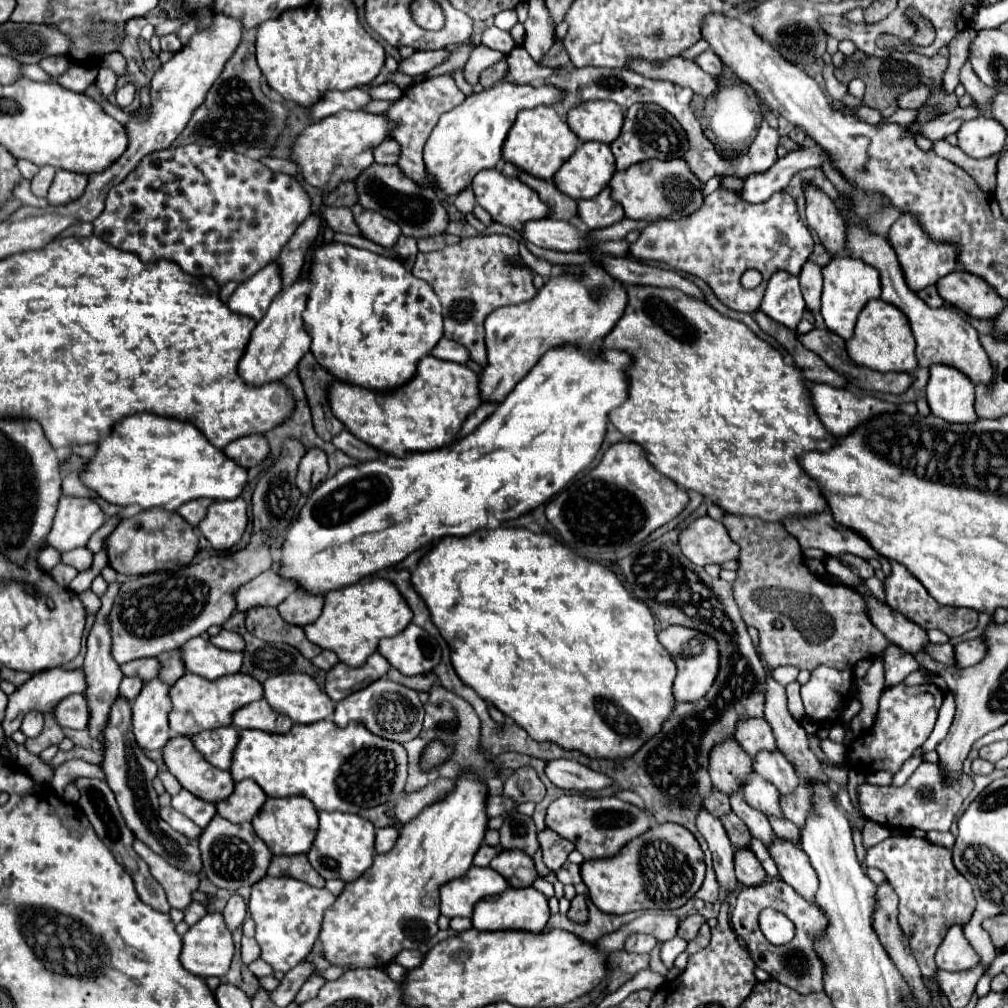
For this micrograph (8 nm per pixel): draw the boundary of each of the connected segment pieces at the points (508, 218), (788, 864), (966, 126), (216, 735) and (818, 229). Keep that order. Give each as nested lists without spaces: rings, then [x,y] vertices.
[[[484,170],[484,172],[476,174],[476,178],[472,182],[472,190],[476,194],[476,202],[492,216],[494,222],[512,228],[518,234],[522,234],[522,228],[526,222],[544,220],[550,214],[548,204],[544,204],[532,188],[528,188],[524,182],[520,182],[516,178],[506,178],[498,170]]]
[[[778,836],[766,848],[778,866],[780,878],[796,888],[804,900],[812,902],[812,894],[816,894],[816,872],[812,870],[804,850],[800,850],[796,842],[788,842]]]
[[[988,116],[968,120],[958,130],[958,146],[972,158],[988,158],[1004,148],[1006,130]]]
[[[224,726],[216,730],[206,730],[202,734],[190,736],[194,748],[216,768],[228,770],[232,760],[232,750],[238,742],[238,730],[234,726]]]
[[[816,186],[806,188],[806,222],[818,234],[830,256],[842,254],[846,248],[846,226],[836,204]]]

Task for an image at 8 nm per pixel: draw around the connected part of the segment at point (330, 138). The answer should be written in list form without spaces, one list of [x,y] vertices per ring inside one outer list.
[[[344,110],[340,114],[328,116],[320,122],[306,126],[302,134],[296,138],[290,158],[298,164],[308,184],[316,186],[322,194],[330,194],[340,184],[354,180],[356,174],[364,170],[364,166],[370,166],[374,162],[372,146],[388,138],[388,130],[392,130],[392,122],[388,122],[382,114]]]

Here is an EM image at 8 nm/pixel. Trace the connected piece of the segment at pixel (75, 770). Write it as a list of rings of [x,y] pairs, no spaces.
[[[68,760],[54,768],[54,778],[52,778],[52,788],[63,800],[64,786],[70,784],[74,778],[104,778],[104,772],[100,766],[84,762],[84,760]]]

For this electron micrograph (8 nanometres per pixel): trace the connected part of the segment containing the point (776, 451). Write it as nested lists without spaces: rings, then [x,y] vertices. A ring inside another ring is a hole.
[[[626,286],[626,292],[628,292],[628,304],[624,308],[624,314],[618,320],[618,324],[612,328],[612,332],[600,344],[602,350],[610,350],[610,348],[626,350],[632,358],[632,362],[626,370],[628,400],[608,414],[610,422],[628,440],[632,440],[632,442],[636,442],[638,446],[644,448],[648,462],[652,462],[652,466],[656,470],[660,470],[660,474],[668,476],[672,482],[676,482],[684,490],[696,490],[702,496],[708,496],[716,506],[720,506],[722,510],[726,510],[730,514],[744,514],[744,516],[756,516],[756,518],[766,520],[766,522],[780,522],[780,520],[784,520],[786,516],[792,516],[792,514],[812,514],[812,512],[824,510],[826,508],[824,496],[820,494],[820,488],[816,486],[816,480],[808,478],[808,474],[804,474],[804,470],[800,470],[798,452],[806,452],[806,450],[824,452],[824,450],[830,450],[836,444],[836,438],[832,434],[824,432],[822,422],[814,416],[812,404],[808,402],[806,380],[802,378],[802,372],[796,366],[786,364],[782,354],[776,348],[772,348],[768,342],[760,340],[746,324],[742,324],[738,320],[732,320],[728,316],[722,316],[720,312],[716,312],[706,302],[688,296],[678,288]]]

